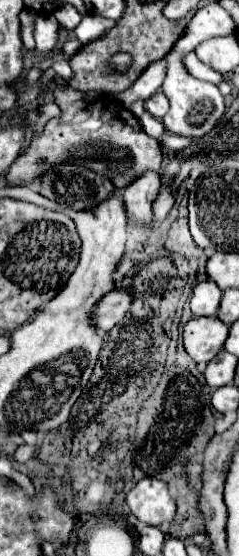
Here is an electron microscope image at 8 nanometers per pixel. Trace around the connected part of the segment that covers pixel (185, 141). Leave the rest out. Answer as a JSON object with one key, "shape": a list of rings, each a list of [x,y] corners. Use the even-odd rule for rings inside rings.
{"shape":[[[166,132],[162,137],[161,143],[166,148],[173,149],[175,151],[180,151],[190,145],[190,140],[186,137],[181,137]]]}

